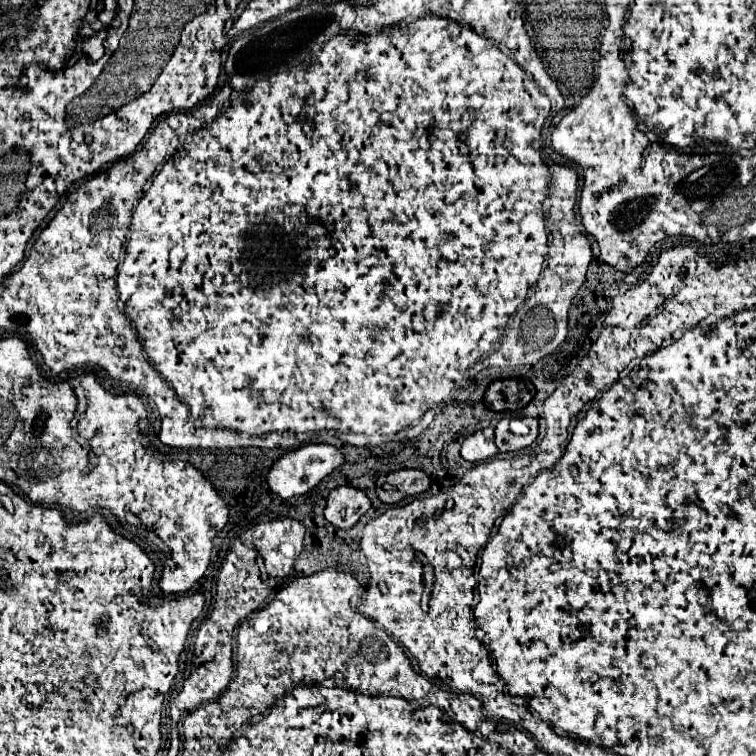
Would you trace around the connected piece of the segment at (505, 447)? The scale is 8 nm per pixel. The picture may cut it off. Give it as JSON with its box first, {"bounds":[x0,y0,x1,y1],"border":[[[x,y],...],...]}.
{"bounds":[495,417,537,451],"border":[[[503,417],[495,427],[495,445],[499,451],[517,451],[529,447],[537,439],[537,421],[533,417],[525,417],[525,425],[529,427],[527,435],[513,435],[509,431],[509,419]]]}

